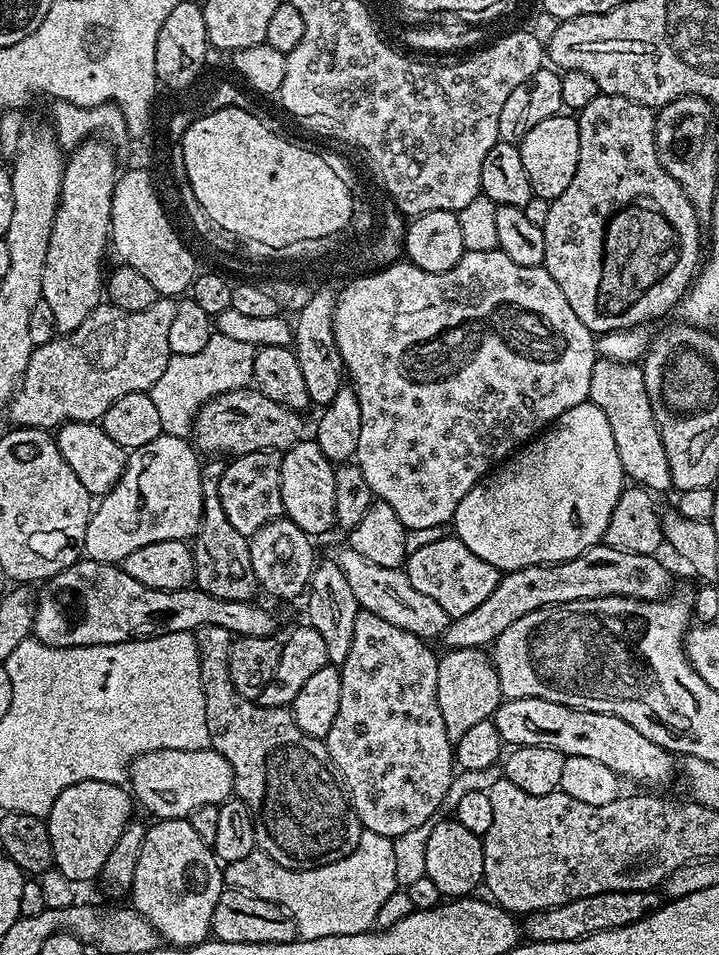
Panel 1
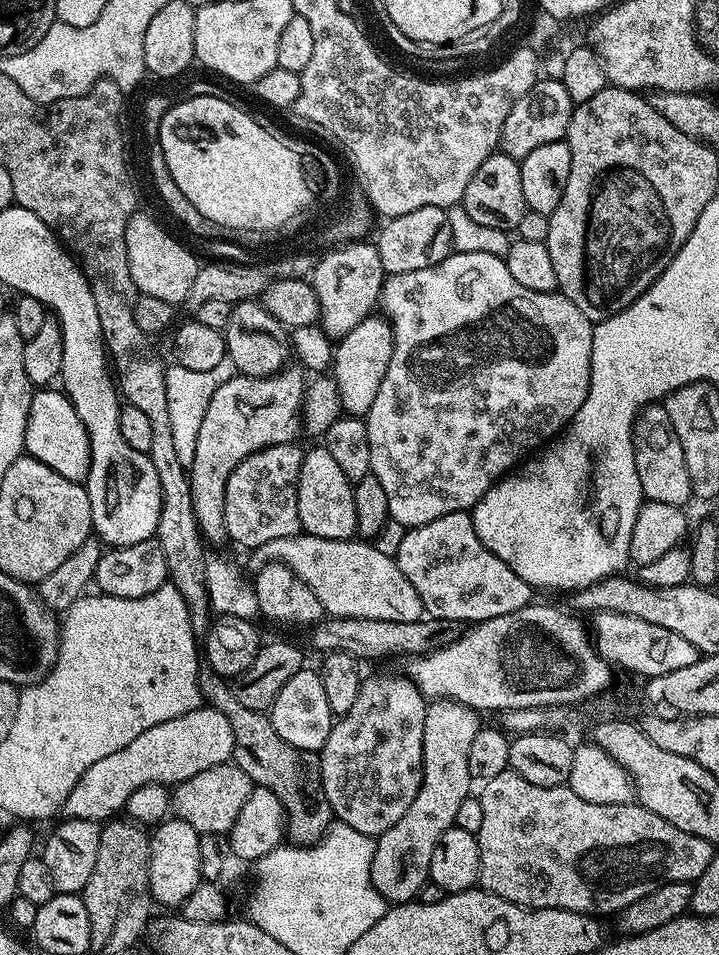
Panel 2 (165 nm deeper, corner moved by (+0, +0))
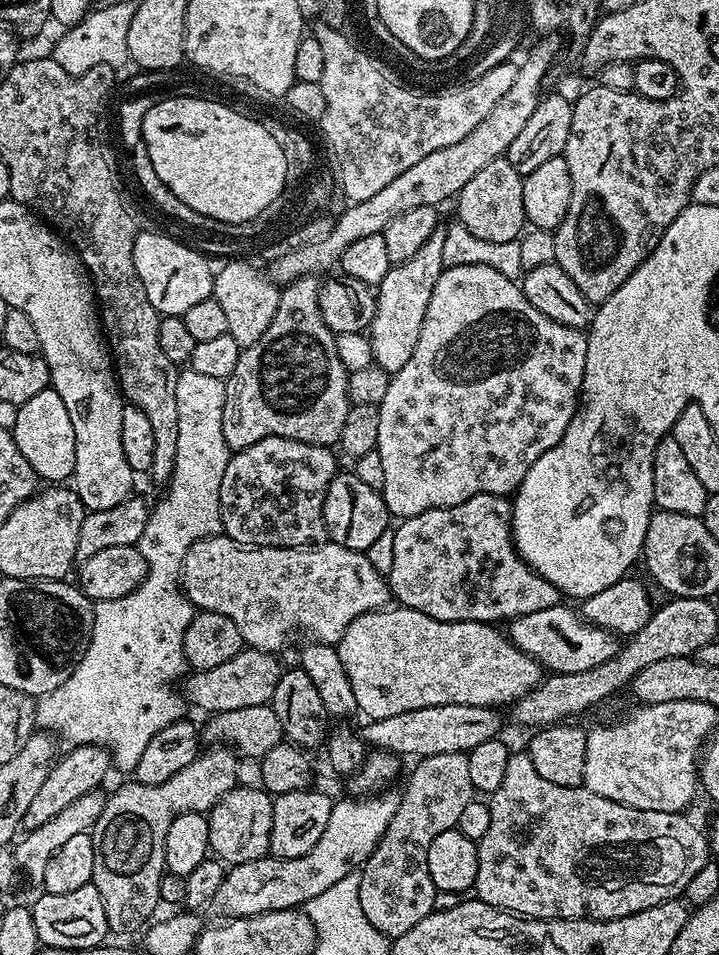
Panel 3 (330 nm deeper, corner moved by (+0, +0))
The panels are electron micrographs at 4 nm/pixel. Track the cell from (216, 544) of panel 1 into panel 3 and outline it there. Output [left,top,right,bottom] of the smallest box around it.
[222,275,350,449]

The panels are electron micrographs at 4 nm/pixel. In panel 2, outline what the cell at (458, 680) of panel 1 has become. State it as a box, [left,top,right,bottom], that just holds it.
[372,700,482,905]

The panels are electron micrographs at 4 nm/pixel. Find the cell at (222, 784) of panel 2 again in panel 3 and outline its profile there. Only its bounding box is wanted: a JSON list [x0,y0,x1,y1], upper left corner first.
[208,785,274,865]

